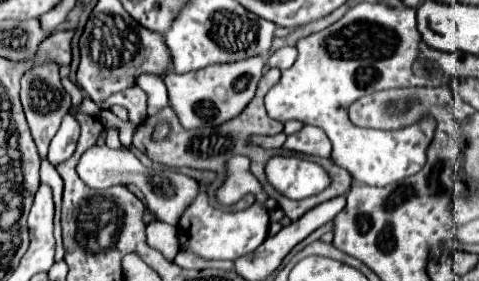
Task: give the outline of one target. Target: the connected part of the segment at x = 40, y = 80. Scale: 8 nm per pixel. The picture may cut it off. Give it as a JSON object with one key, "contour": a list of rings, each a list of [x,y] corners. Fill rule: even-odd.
{"contour":[[[41,65],[41,67],[35,67],[29,73],[25,73],[23,79],[21,79],[21,103],[23,103],[23,109],[25,109],[25,117],[27,117],[31,135],[35,139],[39,155],[41,155],[41,181],[49,183],[55,189],[61,189],[64,184],[63,179],[57,173],[57,169],[47,161],[49,143],[55,137],[63,115],[71,109],[71,97],[65,93],[65,89],[61,85],[59,67],[57,65]]]}

